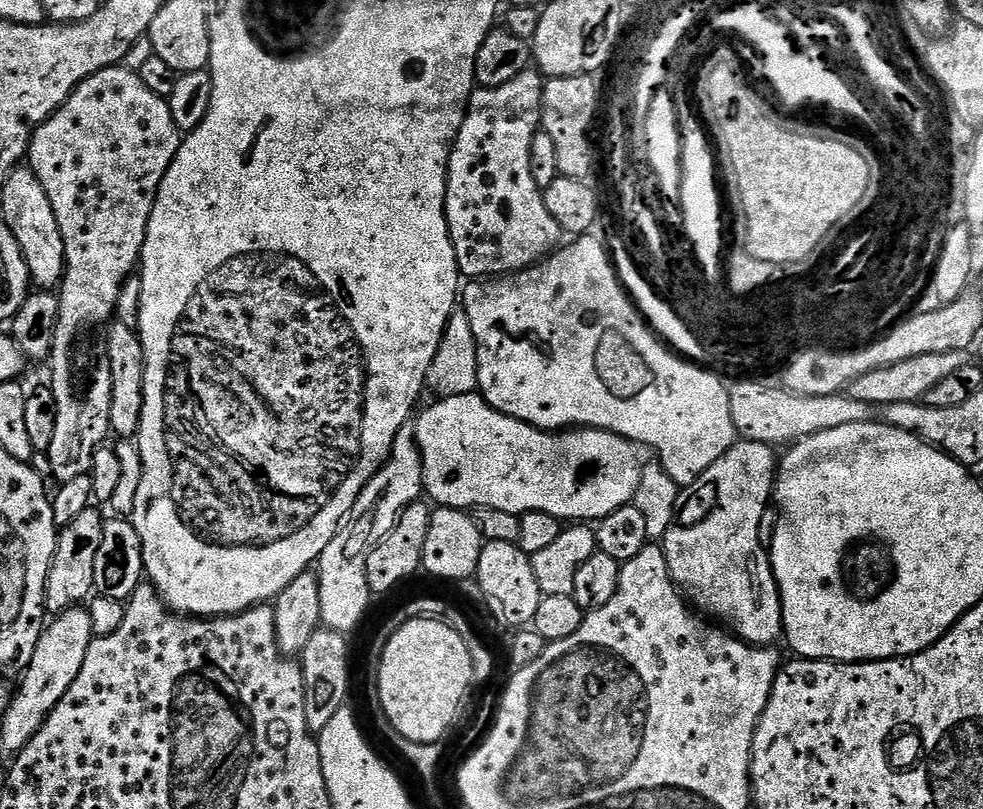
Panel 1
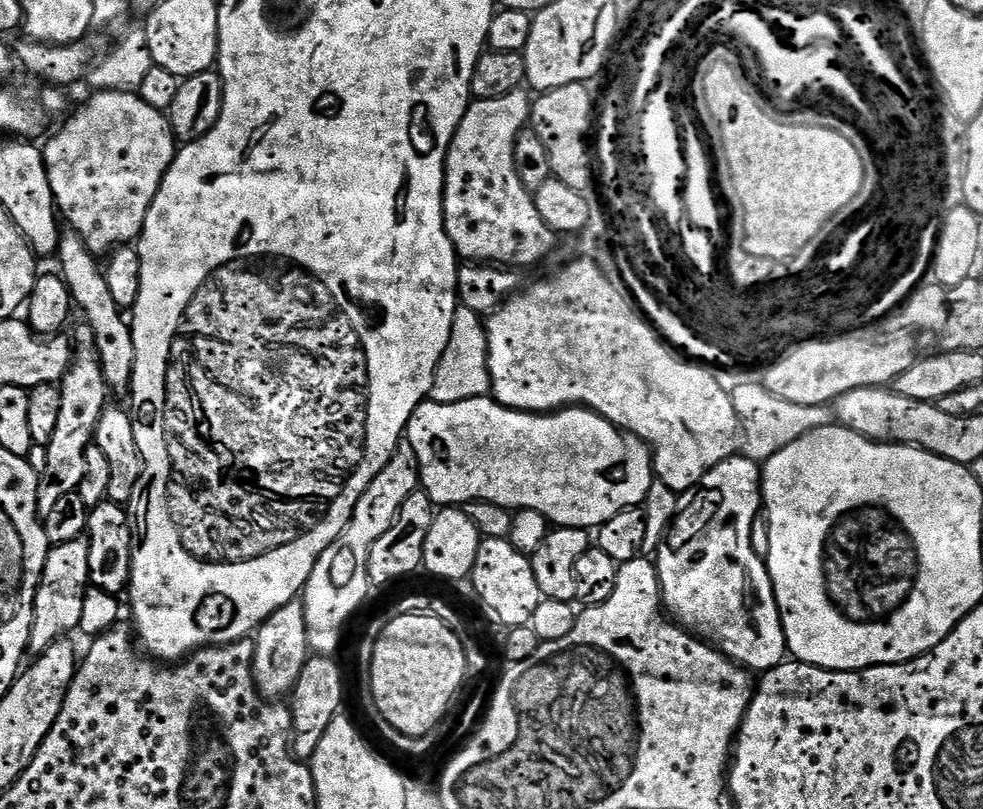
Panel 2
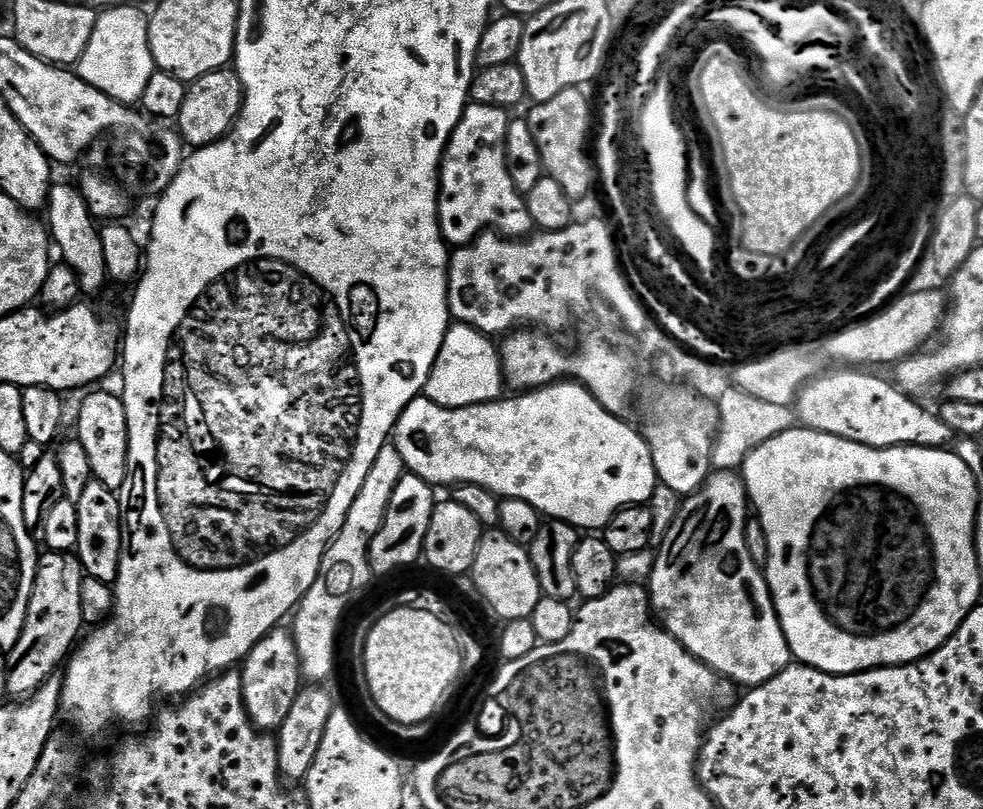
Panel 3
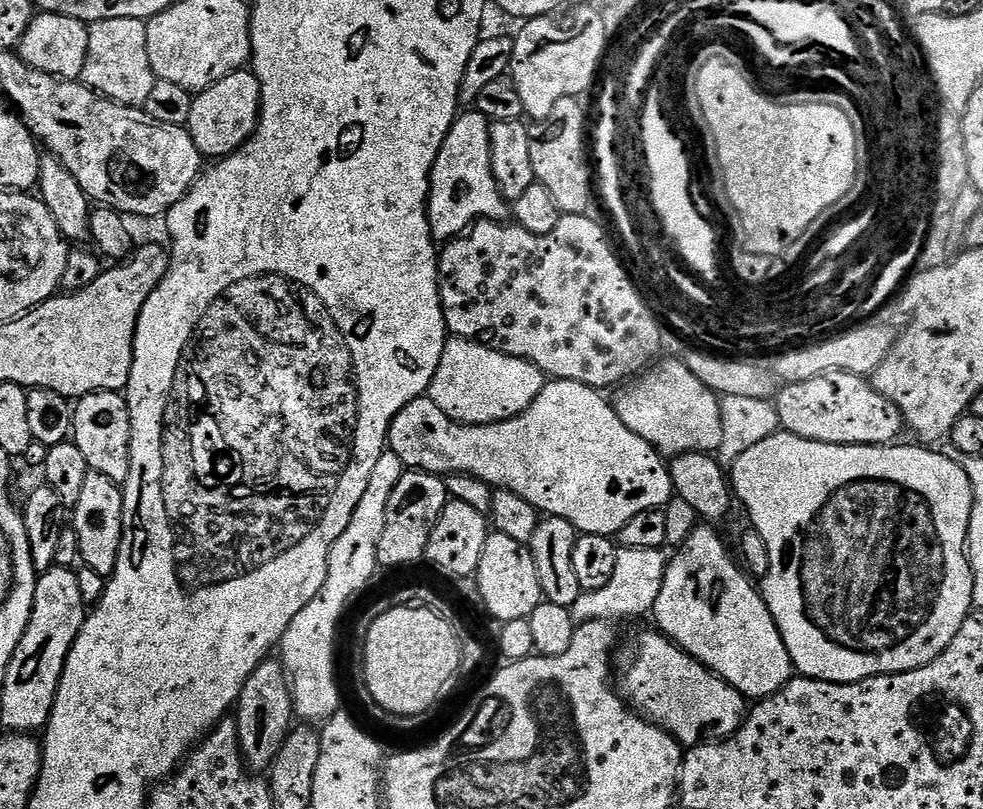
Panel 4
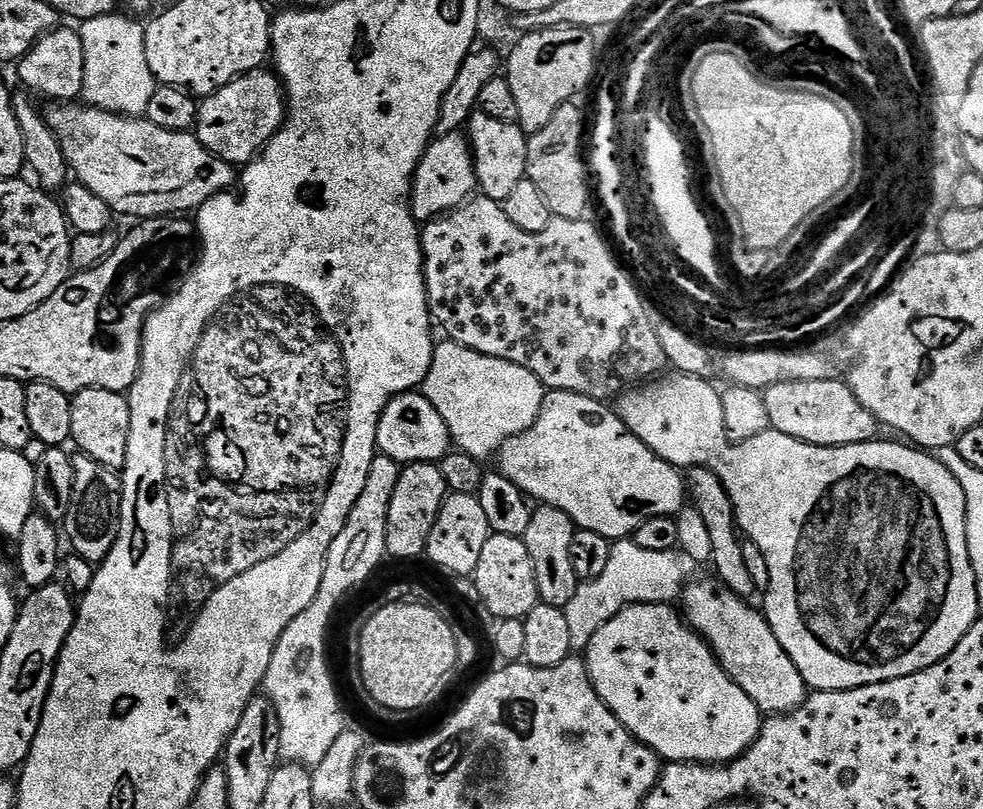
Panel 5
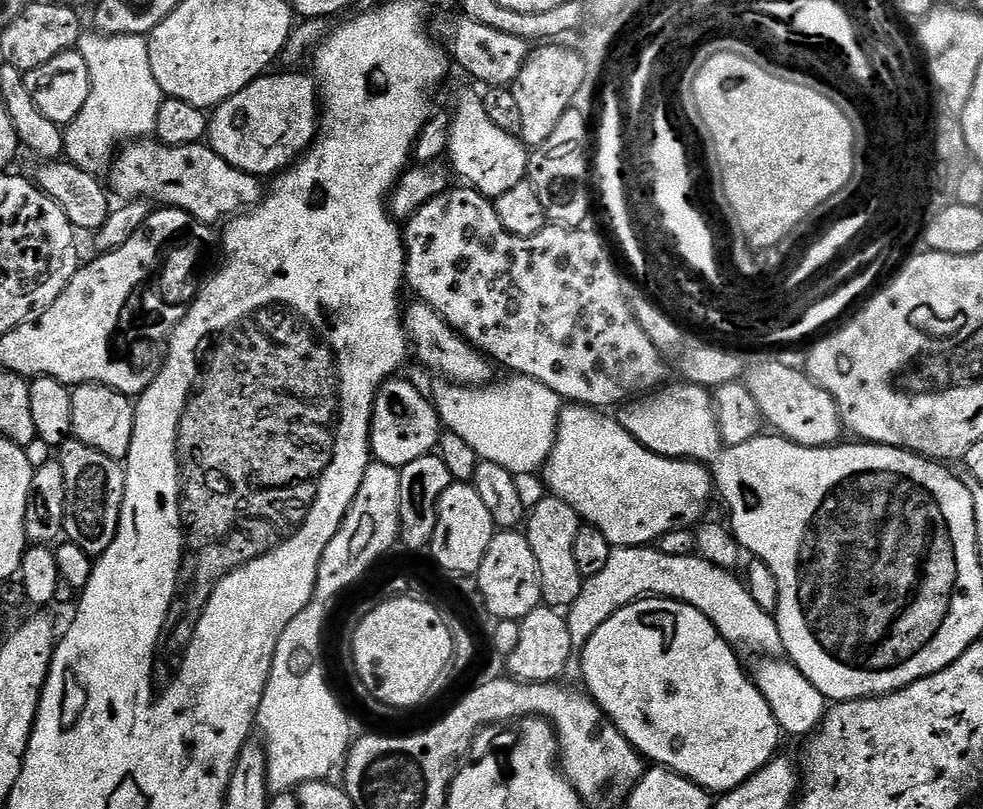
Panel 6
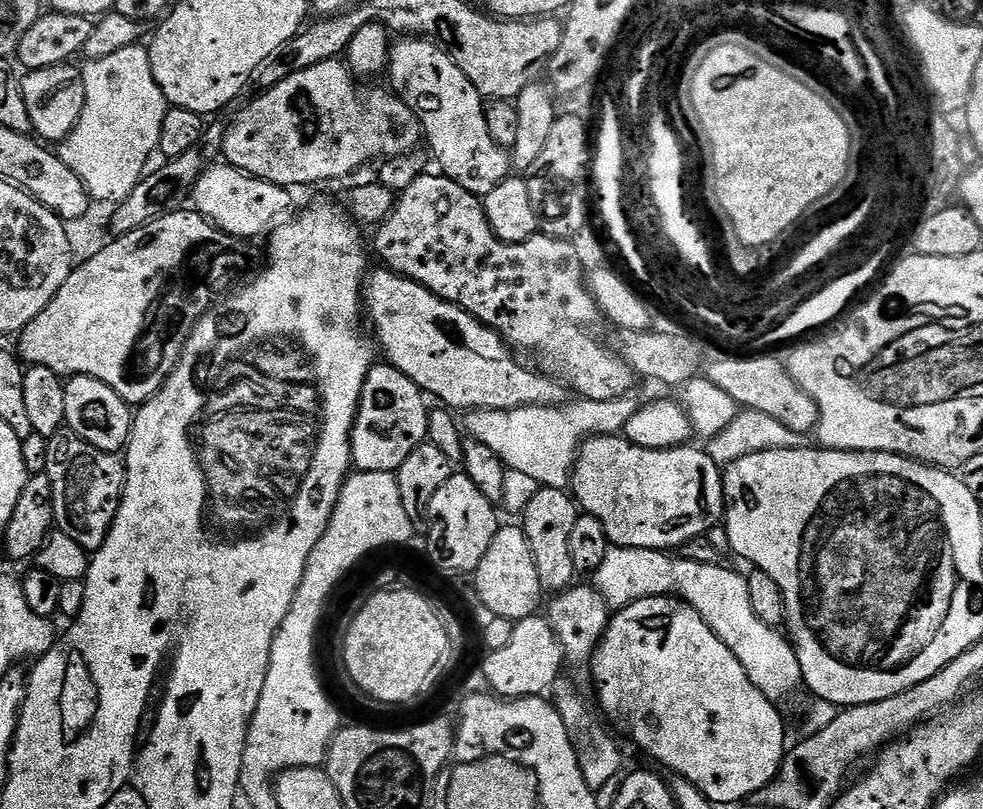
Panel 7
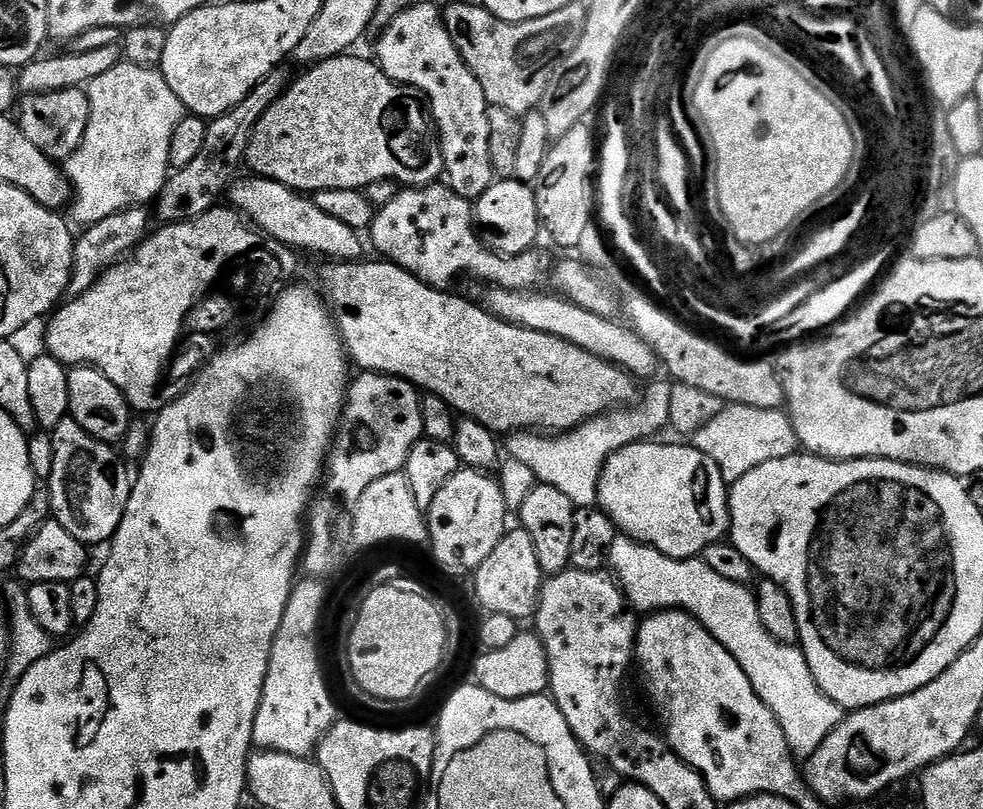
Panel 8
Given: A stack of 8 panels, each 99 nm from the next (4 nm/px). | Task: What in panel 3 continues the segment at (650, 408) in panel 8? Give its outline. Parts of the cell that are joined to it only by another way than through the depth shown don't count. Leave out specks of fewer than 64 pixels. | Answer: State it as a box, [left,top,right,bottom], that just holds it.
[423,323,506,408]

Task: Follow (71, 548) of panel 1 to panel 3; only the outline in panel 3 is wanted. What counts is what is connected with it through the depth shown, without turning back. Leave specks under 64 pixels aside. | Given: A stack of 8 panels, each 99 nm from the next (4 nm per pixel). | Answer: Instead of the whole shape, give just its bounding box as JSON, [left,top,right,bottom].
[8,551,85,698]

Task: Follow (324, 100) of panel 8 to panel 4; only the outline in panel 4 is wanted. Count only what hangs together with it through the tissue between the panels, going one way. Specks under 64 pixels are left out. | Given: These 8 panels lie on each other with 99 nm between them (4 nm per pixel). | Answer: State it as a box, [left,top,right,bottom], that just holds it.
[186,70,260,158]

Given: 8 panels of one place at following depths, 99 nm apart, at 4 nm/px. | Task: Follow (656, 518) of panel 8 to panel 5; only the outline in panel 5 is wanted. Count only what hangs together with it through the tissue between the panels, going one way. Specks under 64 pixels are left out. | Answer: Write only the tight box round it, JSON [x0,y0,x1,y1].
[498,391,686,542]

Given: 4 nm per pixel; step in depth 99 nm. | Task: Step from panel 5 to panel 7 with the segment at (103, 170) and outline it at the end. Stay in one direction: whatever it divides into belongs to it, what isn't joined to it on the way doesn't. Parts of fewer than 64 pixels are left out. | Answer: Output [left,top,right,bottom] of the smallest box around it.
[190,163,293,242]

